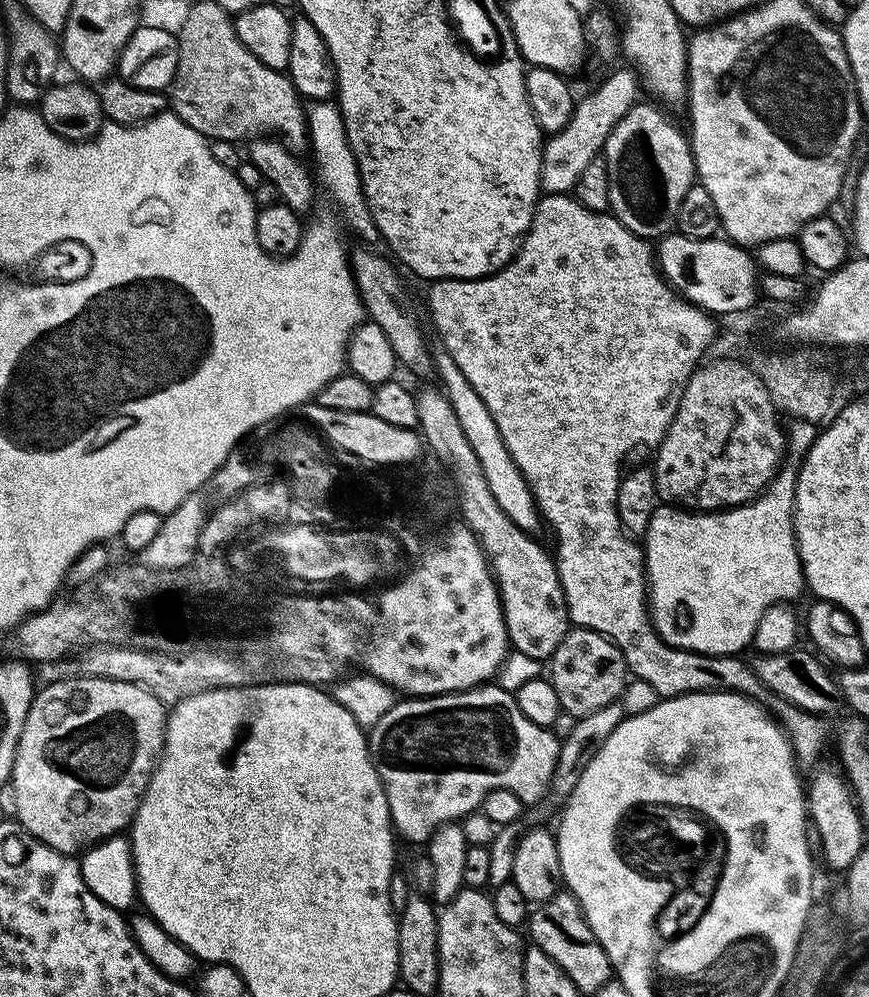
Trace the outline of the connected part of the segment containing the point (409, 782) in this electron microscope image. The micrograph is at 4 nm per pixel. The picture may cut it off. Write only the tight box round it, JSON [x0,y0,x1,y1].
[366,682,560,846]

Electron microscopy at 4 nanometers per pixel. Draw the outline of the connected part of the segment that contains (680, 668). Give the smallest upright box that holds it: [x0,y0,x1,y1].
[436,194,766,698]

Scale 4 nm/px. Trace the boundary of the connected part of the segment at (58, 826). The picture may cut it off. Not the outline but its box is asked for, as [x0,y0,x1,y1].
[10,677,167,857]

